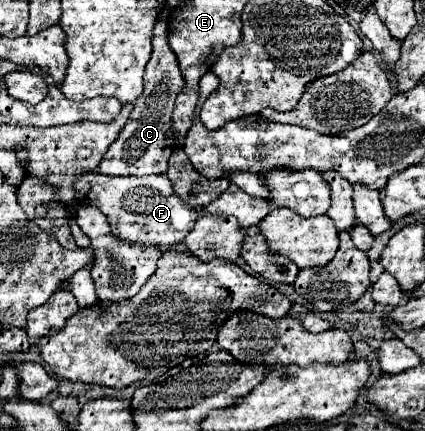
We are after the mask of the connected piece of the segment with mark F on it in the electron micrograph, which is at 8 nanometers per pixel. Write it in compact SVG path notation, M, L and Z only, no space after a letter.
M86 173L76 181L76 197L76 203L80 205L98 205L108 217L114 235L126 243L144 247L156 245L160 249L170 249L172 245L184 241L198 219L198 213L174 193L166 175L108 177L100 173Z

